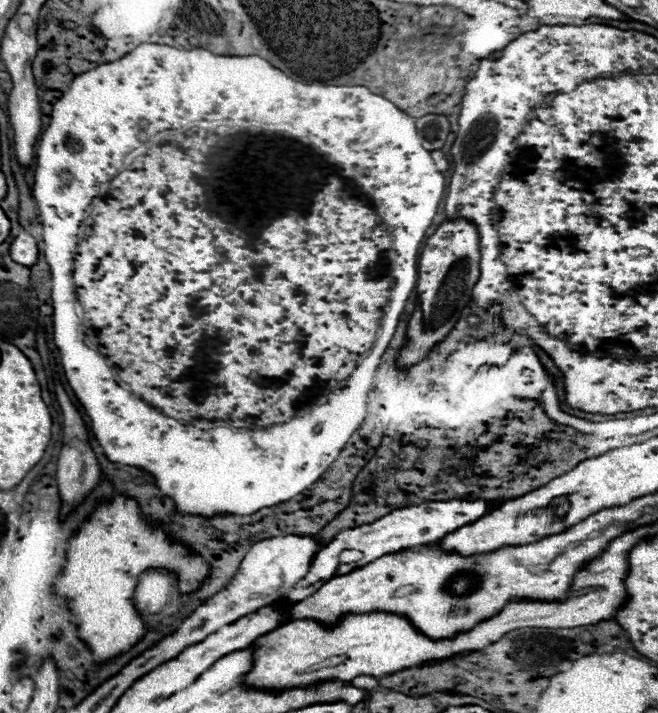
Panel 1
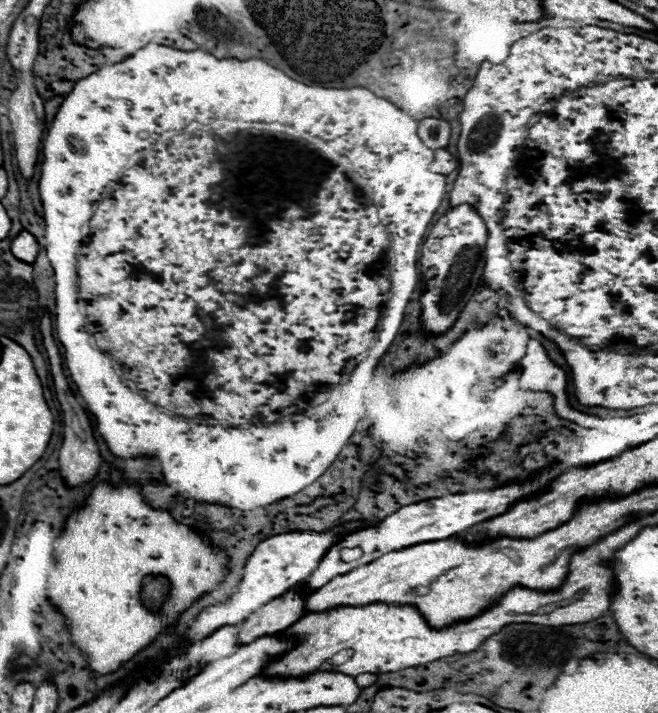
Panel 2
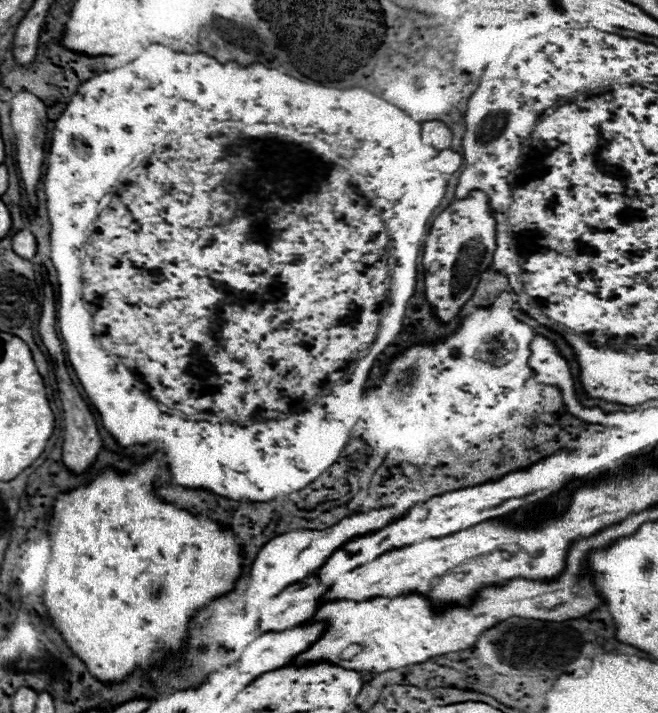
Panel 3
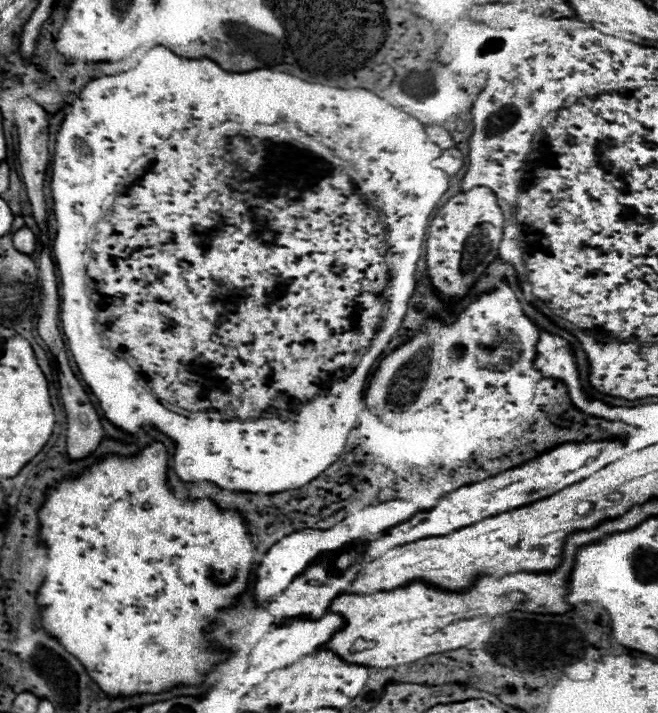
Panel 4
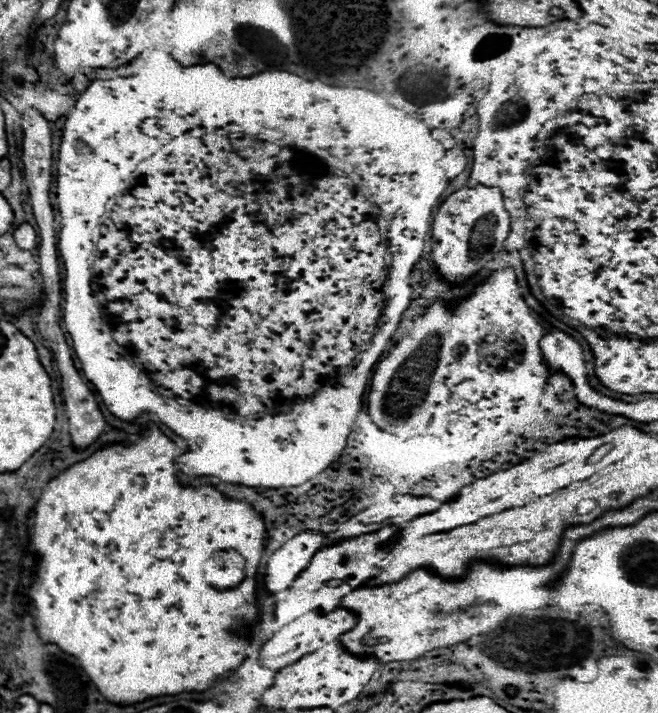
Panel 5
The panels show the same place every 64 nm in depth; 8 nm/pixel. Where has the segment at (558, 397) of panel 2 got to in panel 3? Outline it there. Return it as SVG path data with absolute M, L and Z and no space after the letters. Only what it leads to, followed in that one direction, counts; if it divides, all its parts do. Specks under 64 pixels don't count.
M536 336L532 340L530 348L532 348L532 358L528 360L528 364L534 370L534 382L556 384L562 390L566 410L572 416L576 416L576 418L580 418L584 422L592 422L592 424L598 424L598 420L608 422L608 424L618 424L618 418L620 418L618 412L606 414L598 406L584 408L580 404L580 400L576 396L576 386L574 386L574 376L570 372L570 364L560 354L560 350L558 350L558 346L554 342L546 340L544 336Z

